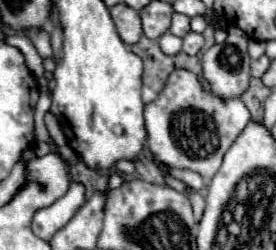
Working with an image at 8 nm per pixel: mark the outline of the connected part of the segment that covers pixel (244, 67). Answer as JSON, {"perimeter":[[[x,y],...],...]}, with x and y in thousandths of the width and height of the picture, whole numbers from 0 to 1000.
{"perimeter":[[[870,112],[826,120],[819,184],[841,192],[833,240],[775,240],[804,184],[775,176],[732,216],[732,296],[761,336],[761,368],[804,400],[841,400],[899,360],[906,328],[906,224],[891,200],[899,144]]]}

